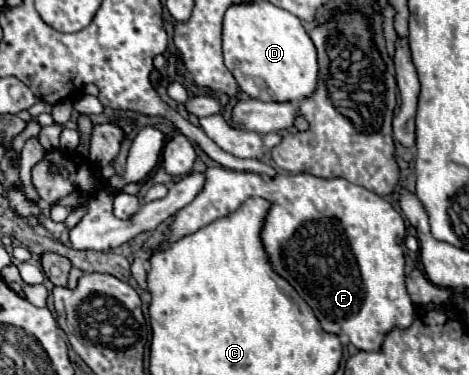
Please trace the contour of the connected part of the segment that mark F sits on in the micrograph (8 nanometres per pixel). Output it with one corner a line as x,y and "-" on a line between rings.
221,165
207,167
205,173
205,189
185,209
173,215
167,233
167,243
175,243
177,239
195,233
211,221
237,211
239,205
249,197
267,199
271,203
271,209
267,211
263,221
261,243
269,265
277,275
291,283
299,297
313,309
319,325
327,333
345,333
359,351
379,351
385,335
389,335
393,329
411,327
417,311
405,289
405,223
401,215
383,197
345,179
319,179
307,173
277,175
269,181
263,181
257,173
231,171

